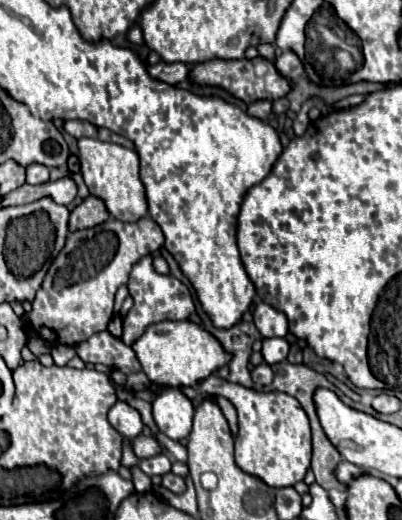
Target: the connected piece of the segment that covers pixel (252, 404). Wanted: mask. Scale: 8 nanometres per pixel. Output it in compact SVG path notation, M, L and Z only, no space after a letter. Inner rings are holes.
M210 374L204 382L196 386L200 392L218 394L228 398L238 410L238 434L236 434L236 464L242 472L260 478L270 488L294 486L304 480L306 470L310 468L312 456L312 436L310 422L304 414L300 402L284 392L256 392L238 384L224 382L222 378Z

